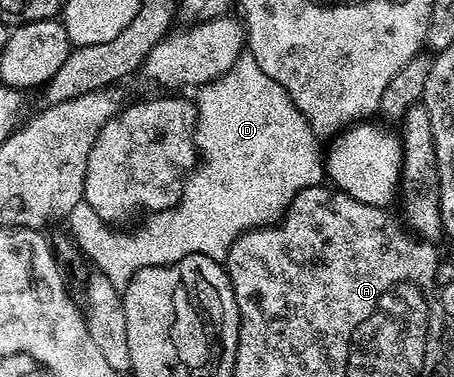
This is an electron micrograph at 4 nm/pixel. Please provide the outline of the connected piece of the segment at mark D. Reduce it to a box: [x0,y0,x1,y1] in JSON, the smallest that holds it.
[66,50,324,290]

